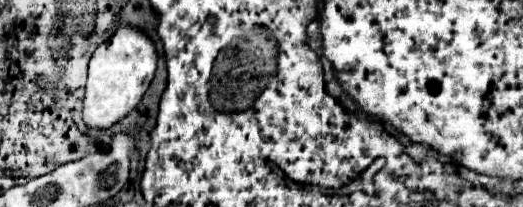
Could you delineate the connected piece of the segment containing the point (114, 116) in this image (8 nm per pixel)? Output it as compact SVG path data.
M121 27L113 37L101 43L89 61L89 79L83 99L83 121L89 129L109 129L123 121L143 99L157 67L153 41L139 29Z

